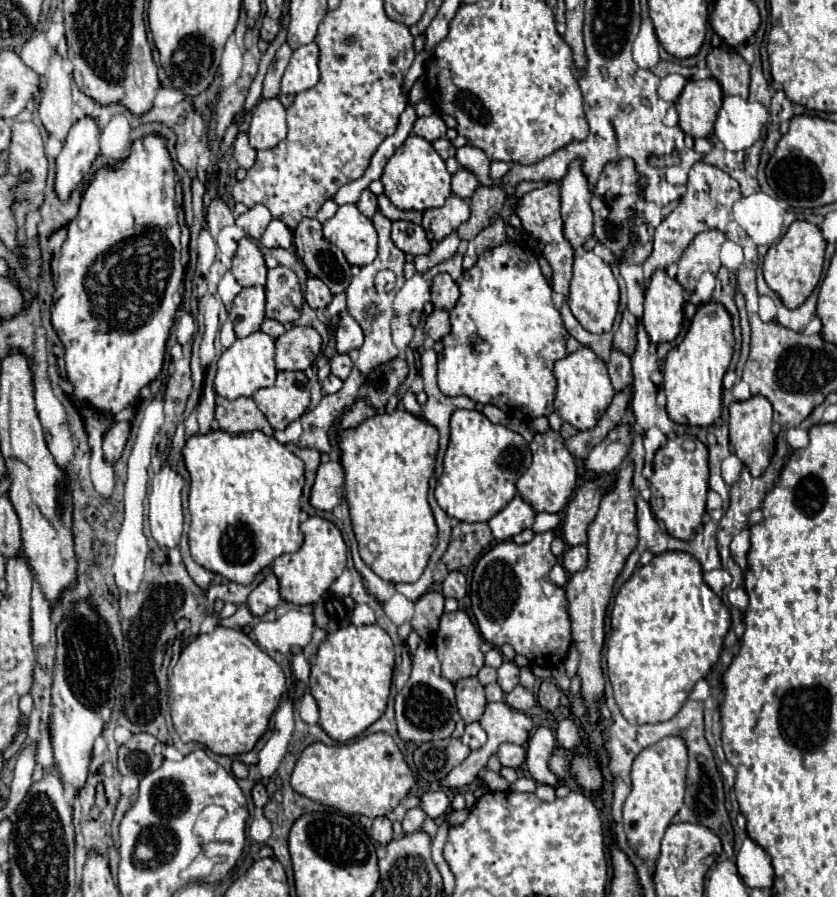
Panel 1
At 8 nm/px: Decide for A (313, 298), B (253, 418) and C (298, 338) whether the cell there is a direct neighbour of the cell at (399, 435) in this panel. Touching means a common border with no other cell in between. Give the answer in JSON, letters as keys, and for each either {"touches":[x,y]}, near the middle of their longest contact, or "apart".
{"A":"apart","B":"apart","C":"apart"}

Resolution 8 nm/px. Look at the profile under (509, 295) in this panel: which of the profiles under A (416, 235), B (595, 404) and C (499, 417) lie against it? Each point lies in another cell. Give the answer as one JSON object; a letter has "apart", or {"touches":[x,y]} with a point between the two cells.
{"A":"apart","B":{"touches":[555,381]},"C":{"touches":[499,409]}}

